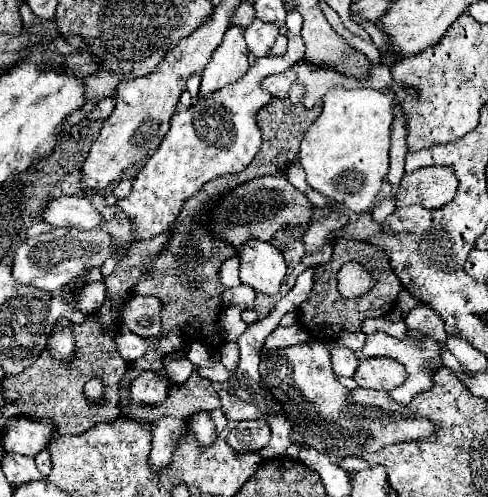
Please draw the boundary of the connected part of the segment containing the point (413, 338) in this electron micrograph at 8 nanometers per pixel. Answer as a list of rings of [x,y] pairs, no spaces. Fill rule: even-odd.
[[[407,328],[405,340],[387,336],[383,332],[371,334],[371,336],[367,336],[367,344],[363,346],[363,350],[355,352],[355,356],[359,356],[359,358],[367,358],[367,356],[389,356],[389,358],[395,358],[397,362],[401,362],[405,366],[405,370],[407,370],[407,380],[399,388],[391,390],[389,394],[391,394],[391,398],[395,402],[403,402],[403,404],[409,404],[417,394],[429,390],[433,386],[435,372],[441,368],[441,362],[439,362],[441,360],[441,346],[439,346],[439,342],[435,338],[425,336],[421,330],[411,330],[411,328]]]

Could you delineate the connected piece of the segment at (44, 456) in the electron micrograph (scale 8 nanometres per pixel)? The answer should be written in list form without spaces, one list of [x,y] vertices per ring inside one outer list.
[[[49,450],[39,452],[35,456],[35,462],[37,462],[37,468],[41,470],[41,474],[43,476],[49,476],[49,472],[51,472],[51,454],[49,454]]]

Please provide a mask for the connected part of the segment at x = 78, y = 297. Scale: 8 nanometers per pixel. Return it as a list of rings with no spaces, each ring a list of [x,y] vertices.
[[[85,282],[83,286],[77,286],[73,290],[73,302],[77,304],[77,310],[83,314],[95,312],[105,300],[105,286],[101,282]]]

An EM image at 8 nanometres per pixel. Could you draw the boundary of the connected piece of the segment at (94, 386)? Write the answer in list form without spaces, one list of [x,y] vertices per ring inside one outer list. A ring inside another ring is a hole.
[[[89,380],[85,386],[85,394],[91,402],[101,402],[103,400],[103,382],[101,380]]]

